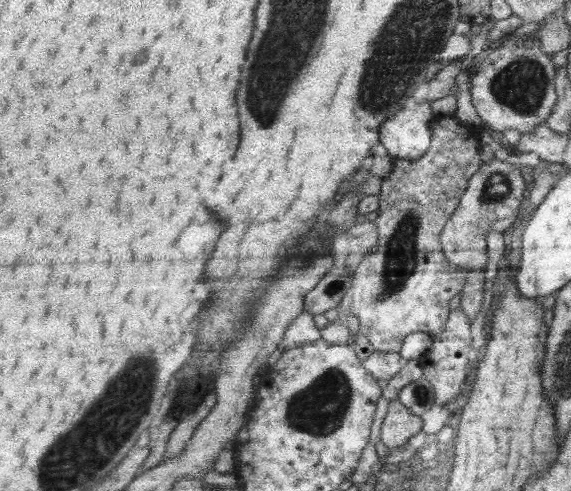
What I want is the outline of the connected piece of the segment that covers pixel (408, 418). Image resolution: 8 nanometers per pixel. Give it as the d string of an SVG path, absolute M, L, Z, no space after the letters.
M398 397L391 404L382 430L382 441L390 448L406 447L425 427L423 417L412 412Z

